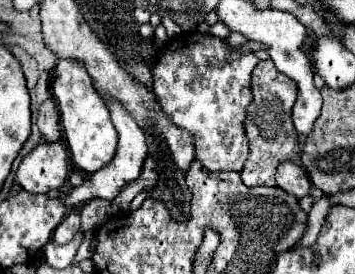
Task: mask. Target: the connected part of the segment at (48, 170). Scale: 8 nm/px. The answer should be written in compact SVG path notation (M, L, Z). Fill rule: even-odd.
M43 143L23 157L17 169L17 183L29 193L49 193L65 183L69 169L71 165L65 145Z

